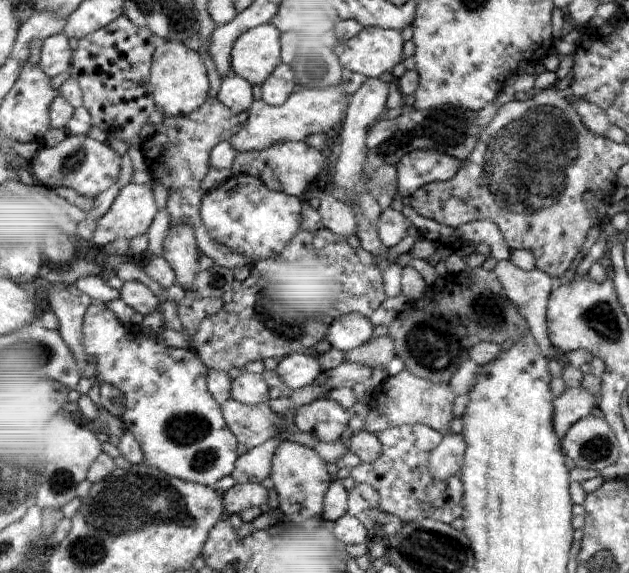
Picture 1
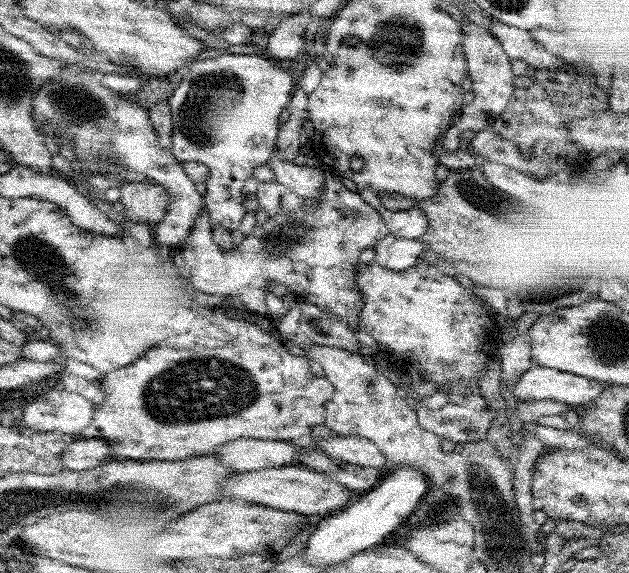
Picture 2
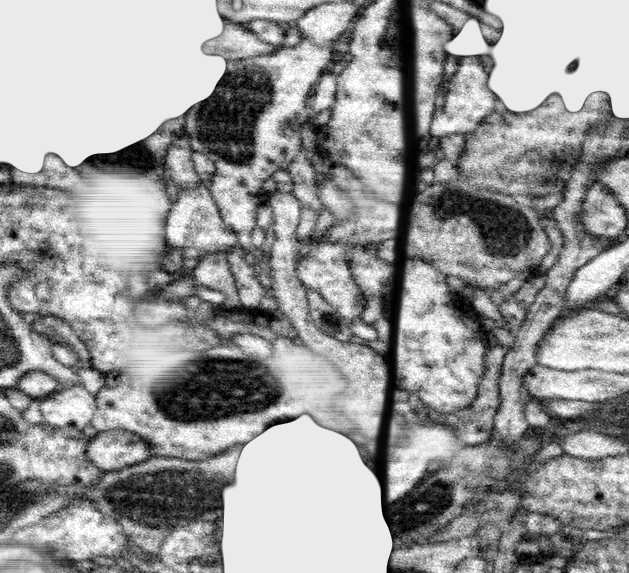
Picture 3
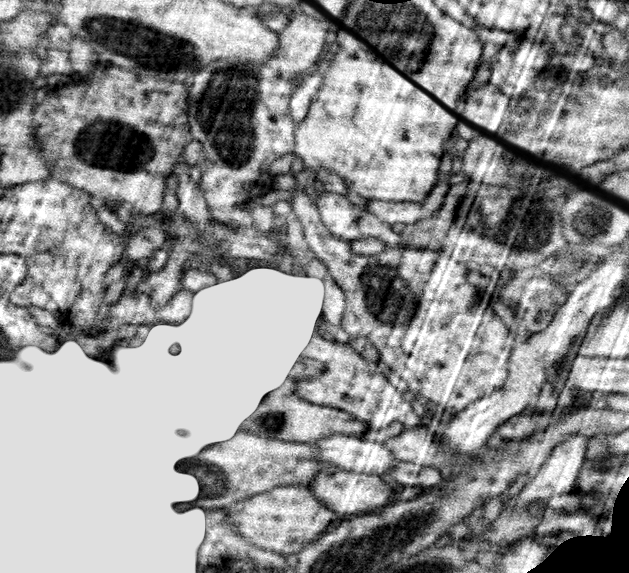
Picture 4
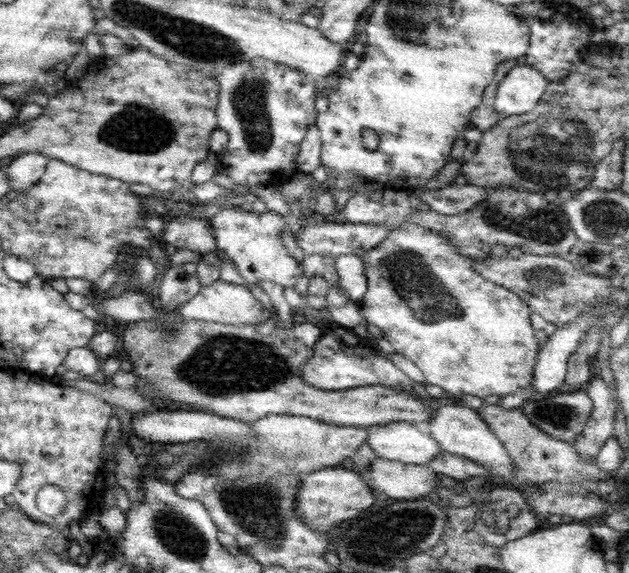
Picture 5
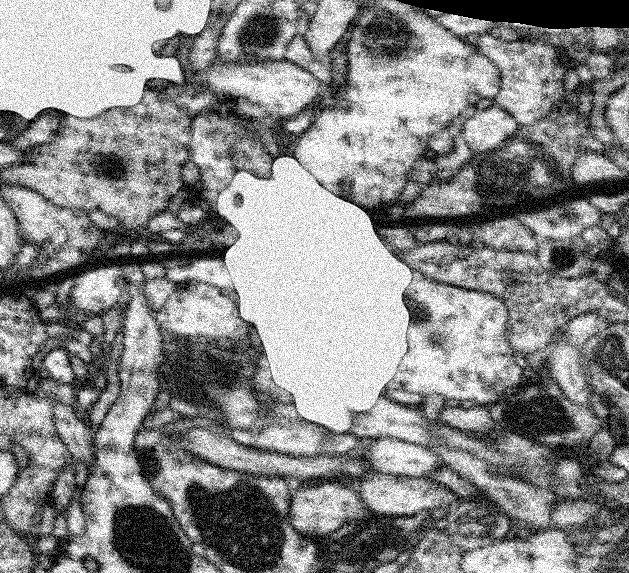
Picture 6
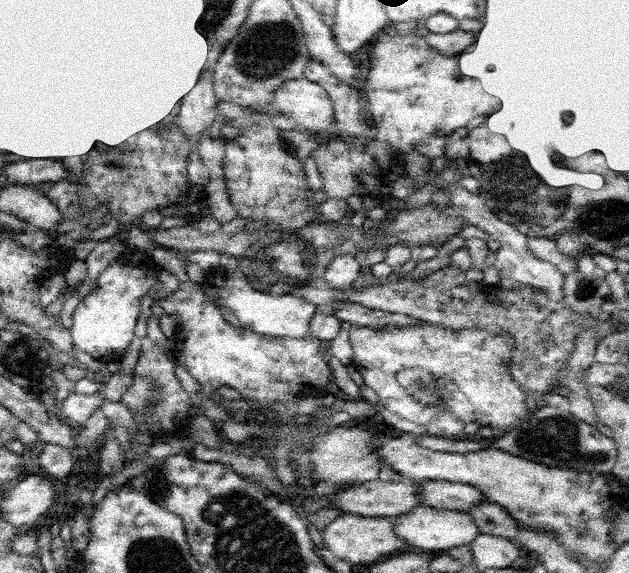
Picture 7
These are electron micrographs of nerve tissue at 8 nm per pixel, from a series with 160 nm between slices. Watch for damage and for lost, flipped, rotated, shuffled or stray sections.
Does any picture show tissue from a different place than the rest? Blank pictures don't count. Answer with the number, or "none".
1

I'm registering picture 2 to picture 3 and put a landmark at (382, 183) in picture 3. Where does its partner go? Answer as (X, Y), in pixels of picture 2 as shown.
(361, 184)

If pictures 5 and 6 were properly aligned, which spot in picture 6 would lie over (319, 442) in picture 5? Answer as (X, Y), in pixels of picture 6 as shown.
(291, 454)

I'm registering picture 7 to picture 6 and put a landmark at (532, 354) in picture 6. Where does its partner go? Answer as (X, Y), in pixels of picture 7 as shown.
(545, 389)

